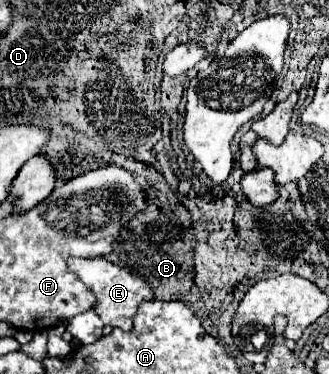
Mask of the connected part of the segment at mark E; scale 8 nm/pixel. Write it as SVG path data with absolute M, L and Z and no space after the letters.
M70 258L68 266L76 274L76 278L82 280L92 290L92 294L96 296L94 310L100 316L100 320L108 326L130 330L132 328L132 316L134 316L138 304L142 300L152 298L152 290L144 280L140 280L138 276L128 272L126 268L120 268L112 262L108 262L106 258Z

